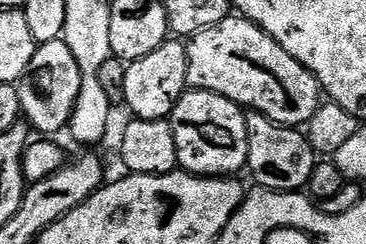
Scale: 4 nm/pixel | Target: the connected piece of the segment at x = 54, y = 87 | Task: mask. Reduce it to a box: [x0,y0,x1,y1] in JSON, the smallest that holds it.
[18,38,82,136]

